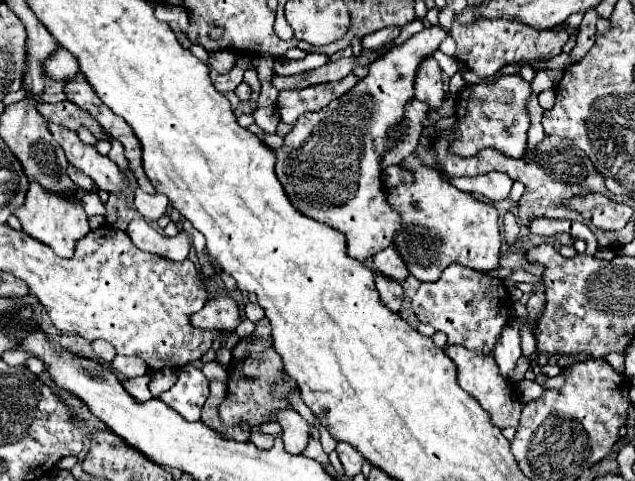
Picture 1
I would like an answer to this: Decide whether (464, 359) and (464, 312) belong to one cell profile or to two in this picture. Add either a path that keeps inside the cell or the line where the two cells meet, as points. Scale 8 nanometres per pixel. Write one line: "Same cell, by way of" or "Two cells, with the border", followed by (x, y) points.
Two cells, with the border (447, 345), (458, 344), (459, 346), (464, 346), (465, 348), (468, 348), (469, 350), (474, 350), (475, 352), (482, 352), (483, 354), (492, 354)

